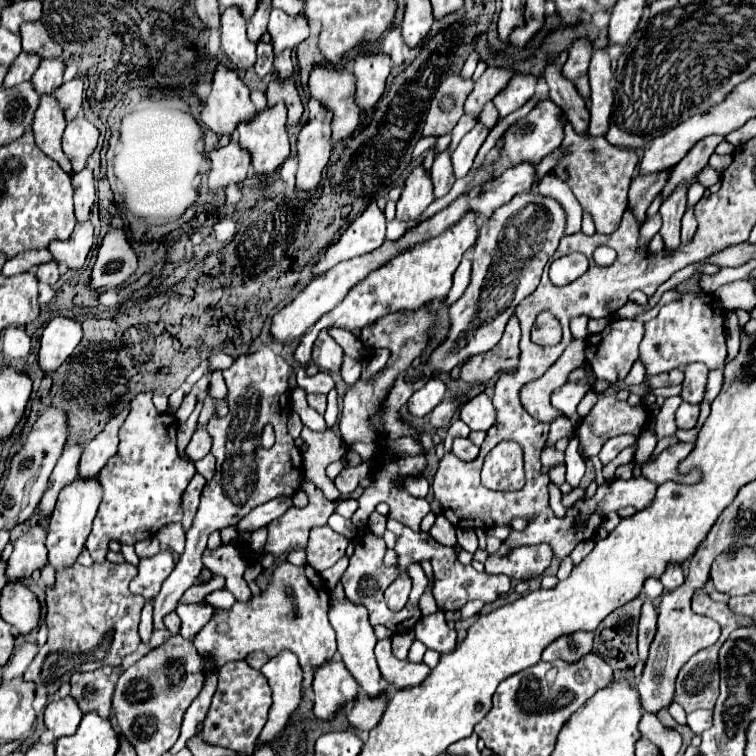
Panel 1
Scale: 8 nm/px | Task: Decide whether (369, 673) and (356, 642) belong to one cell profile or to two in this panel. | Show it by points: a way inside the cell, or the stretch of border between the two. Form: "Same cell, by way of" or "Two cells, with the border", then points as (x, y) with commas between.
Same cell, by way of (364, 658)

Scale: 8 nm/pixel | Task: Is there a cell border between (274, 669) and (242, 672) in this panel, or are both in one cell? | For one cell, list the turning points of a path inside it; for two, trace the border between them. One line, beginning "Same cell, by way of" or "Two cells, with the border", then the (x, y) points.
Two cells, with the border (258, 741), (267, 723), (268, 713), (272, 705), (271, 688), (267, 677), (260, 670)

